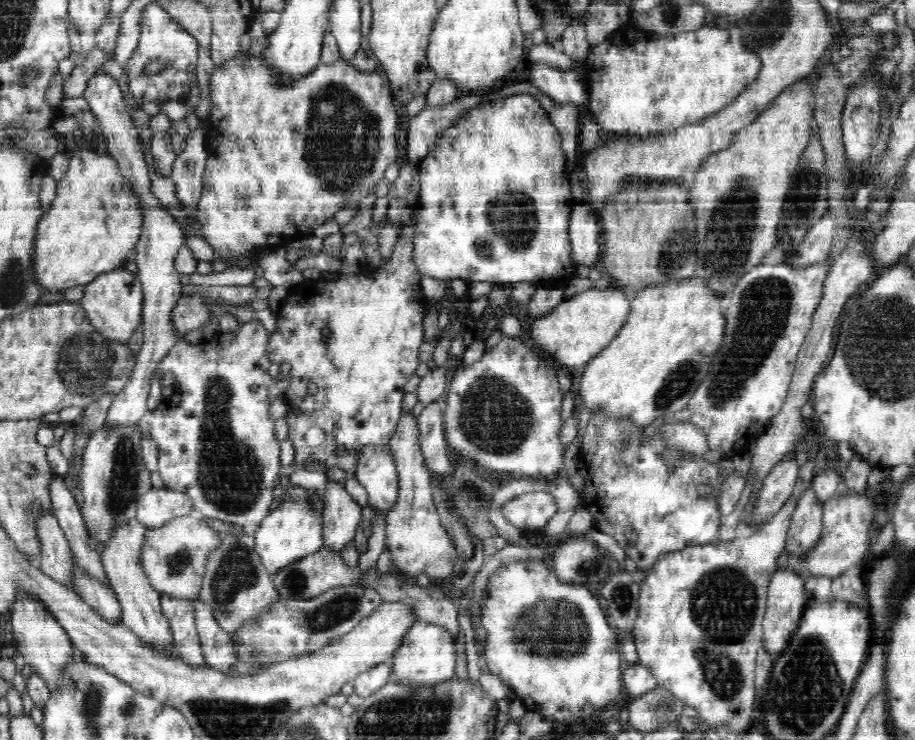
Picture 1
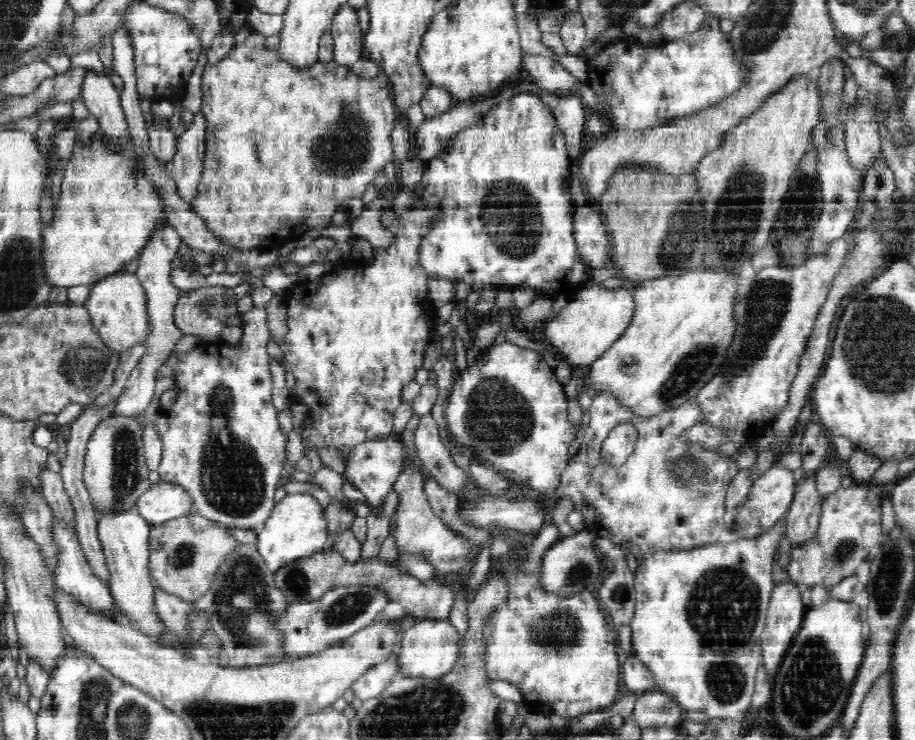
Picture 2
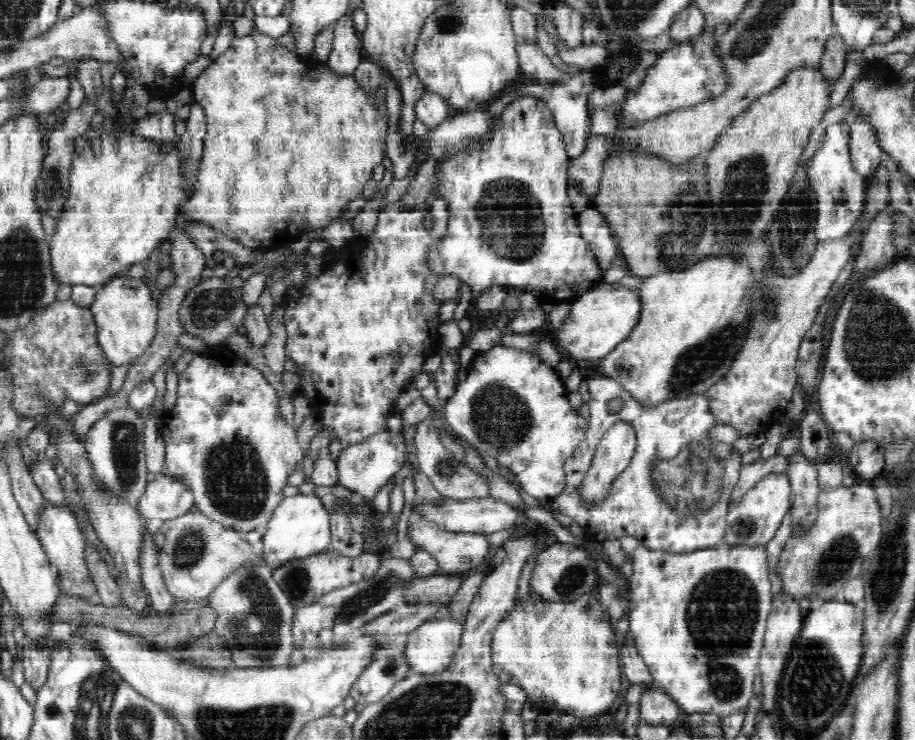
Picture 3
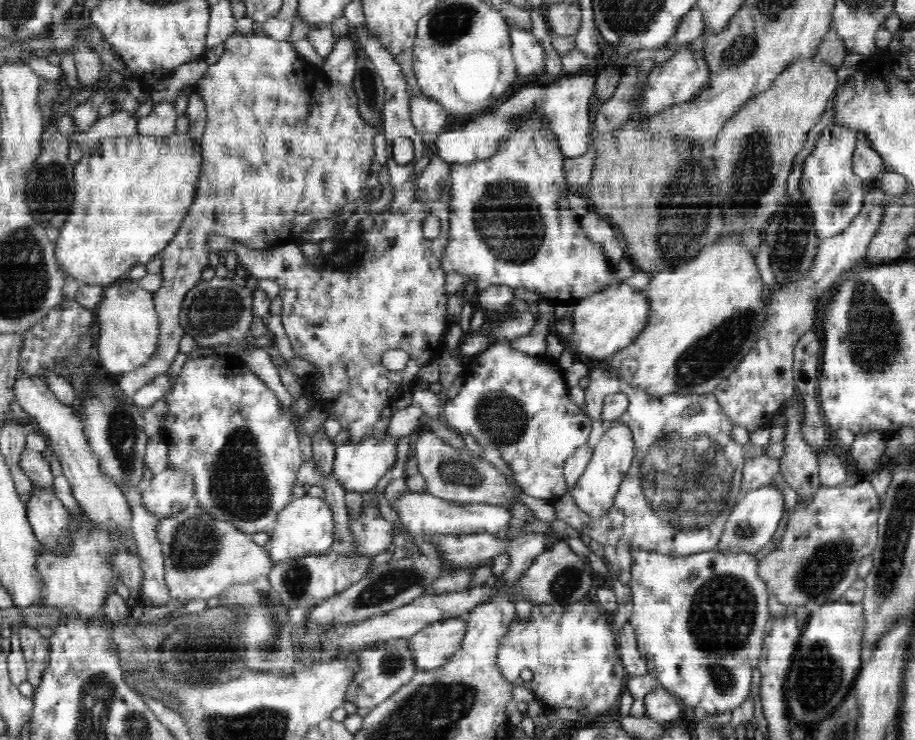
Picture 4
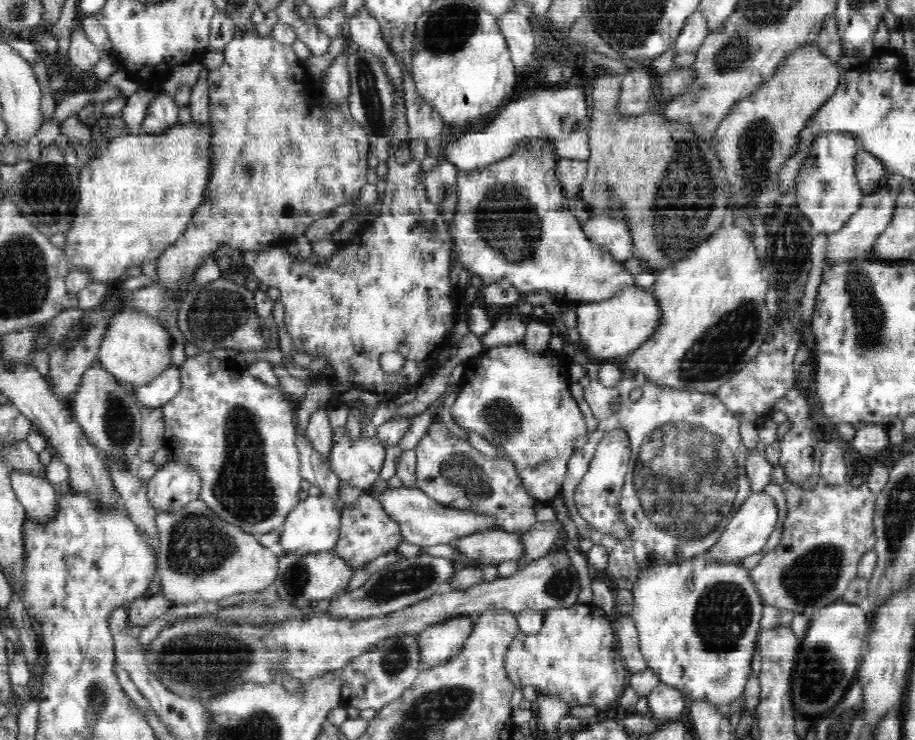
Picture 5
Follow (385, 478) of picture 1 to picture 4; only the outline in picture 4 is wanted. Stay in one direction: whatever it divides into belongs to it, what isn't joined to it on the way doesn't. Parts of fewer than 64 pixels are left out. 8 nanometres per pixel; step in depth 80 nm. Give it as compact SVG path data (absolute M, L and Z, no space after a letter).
M391 433L374 434L368 440L348 442L338 446L333 464L333 473L345 490L372 492L378 481L392 468L396 460L398 439Z

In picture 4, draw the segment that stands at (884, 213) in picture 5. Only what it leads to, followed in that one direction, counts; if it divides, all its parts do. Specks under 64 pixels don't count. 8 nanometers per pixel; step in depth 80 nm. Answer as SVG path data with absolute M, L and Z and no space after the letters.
M877 186L868 188L862 210L851 220L851 225L830 238L819 239L817 253L808 274L802 280L776 288L768 300L765 324L762 324L761 332L757 334L757 344L752 352L748 352L748 356L742 358L736 371L712 392L720 403L721 410L734 425L744 426L750 432L760 427L770 427L773 416L782 412L783 403L798 394L793 373L795 347L812 329L820 297L846 270L858 265L866 256L868 244L880 228L880 220L888 201L889 198L882 189Z

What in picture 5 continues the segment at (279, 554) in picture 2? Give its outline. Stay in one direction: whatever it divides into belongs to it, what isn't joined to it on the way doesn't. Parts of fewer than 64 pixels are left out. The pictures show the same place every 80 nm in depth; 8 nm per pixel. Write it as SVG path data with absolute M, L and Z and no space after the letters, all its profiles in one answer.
M322 494L309 496L305 500L299 501L284 518L284 524L279 532L279 541L283 548L280 556L332 551L339 539L341 511L340 503L336 503L334 499Z

